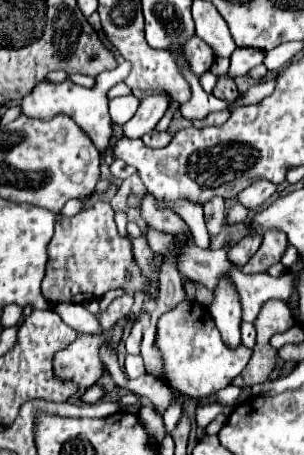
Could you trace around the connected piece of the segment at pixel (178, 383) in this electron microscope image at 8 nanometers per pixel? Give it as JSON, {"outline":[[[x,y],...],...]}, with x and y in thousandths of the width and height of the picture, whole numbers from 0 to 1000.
{"outline":[[[599,609],[599,622],[612,644],[605,662],[520,701],[513,771],[526,776],[533,820],[559,851],[651,877],[750,851],[763,833],[789,824],[796,811],[816,802],[829,771],[796,758],[783,767],[750,767],[730,754],[684,679],[645,662],[645,626],[612,609]]]}

